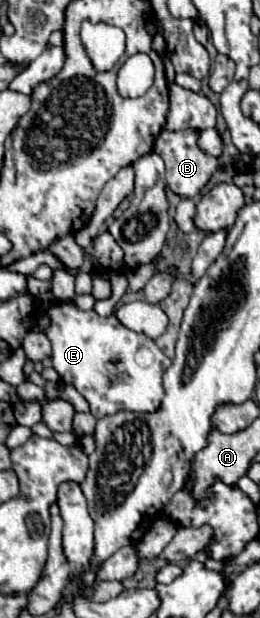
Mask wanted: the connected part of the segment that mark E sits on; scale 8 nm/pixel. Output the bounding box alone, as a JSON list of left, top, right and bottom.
[45,302,171,418]

